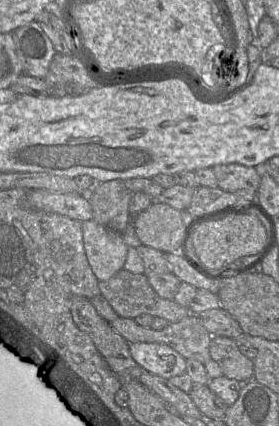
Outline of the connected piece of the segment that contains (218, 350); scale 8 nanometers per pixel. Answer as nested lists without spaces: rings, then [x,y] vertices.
[[[212,336],[209,352],[216,361],[223,375],[245,383],[254,377],[254,362],[245,357],[239,350],[235,339],[225,336]]]

